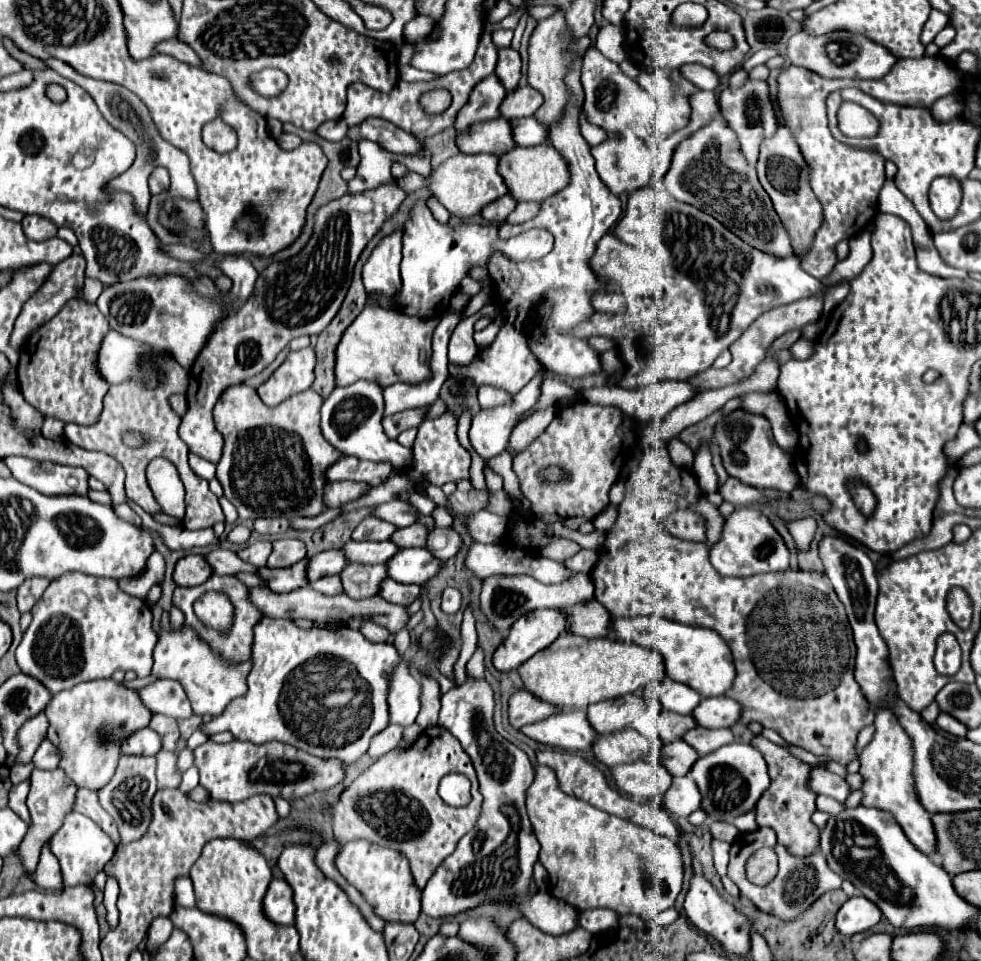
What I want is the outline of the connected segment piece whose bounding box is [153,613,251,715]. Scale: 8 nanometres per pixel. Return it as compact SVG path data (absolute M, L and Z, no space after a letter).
M169 615L161 617L161 633L153 651L153 675L157 679L179 681L191 701L191 709L197 715L219 715L223 707L235 697L241 697L247 691L247 675L251 671L251 659L231 663L223 655L215 653L209 643L205 643L193 627L183 625L179 631L171 627Z

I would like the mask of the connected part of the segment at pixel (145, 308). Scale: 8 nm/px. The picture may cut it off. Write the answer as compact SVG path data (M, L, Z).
M241 253L219 259L217 267L233 281L233 289L225 297L221 297L219 291L213 287L211 277L203 273L189 281L185 275L175 273L163 277L143 275L131 281L119 281L105 287L97 299L97 307L111 323L111 329L131 339L145 341L157 351L169 351L181 367L189 369L195 361L195 355L203 349L207 335L211 335L215 319L219 319L219 315L223 315L225 311L233 311L237 305L241 305L251 295L255 279L259 275L251 259Z

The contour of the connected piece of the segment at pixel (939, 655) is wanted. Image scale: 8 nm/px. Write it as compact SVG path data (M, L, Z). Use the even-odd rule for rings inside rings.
M943 633L937 639L935 649L935 669L941 675L955 675L961 667L961 649L951 633Z

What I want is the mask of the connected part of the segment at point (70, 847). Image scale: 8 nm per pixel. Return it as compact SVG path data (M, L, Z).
M69 811L63 819L61 829L49 841L49 849L61 863L63 889L65 889L65 887L77 887L77 885L91 885L95 875L111 861L115 853L115 843L101 827L97 827L97 823L79 815L77 811Z

